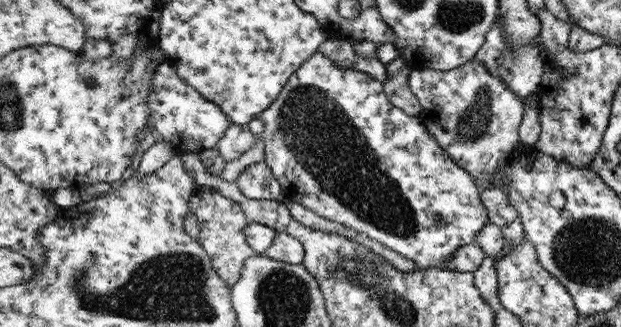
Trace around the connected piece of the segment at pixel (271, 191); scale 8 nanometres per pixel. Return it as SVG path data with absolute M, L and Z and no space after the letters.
M254 163L246 167L240 176L237 184L245 197L254 200L284 200L282 186L272 174L270 167L264 163Z

